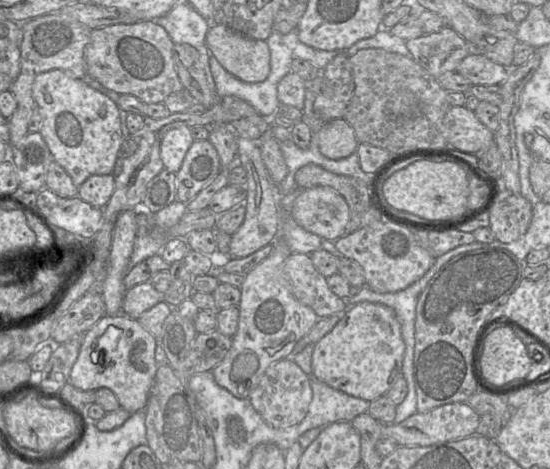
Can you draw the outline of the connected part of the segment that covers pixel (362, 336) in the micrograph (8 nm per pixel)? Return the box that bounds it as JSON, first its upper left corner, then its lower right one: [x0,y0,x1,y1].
[312,302,405,401]

